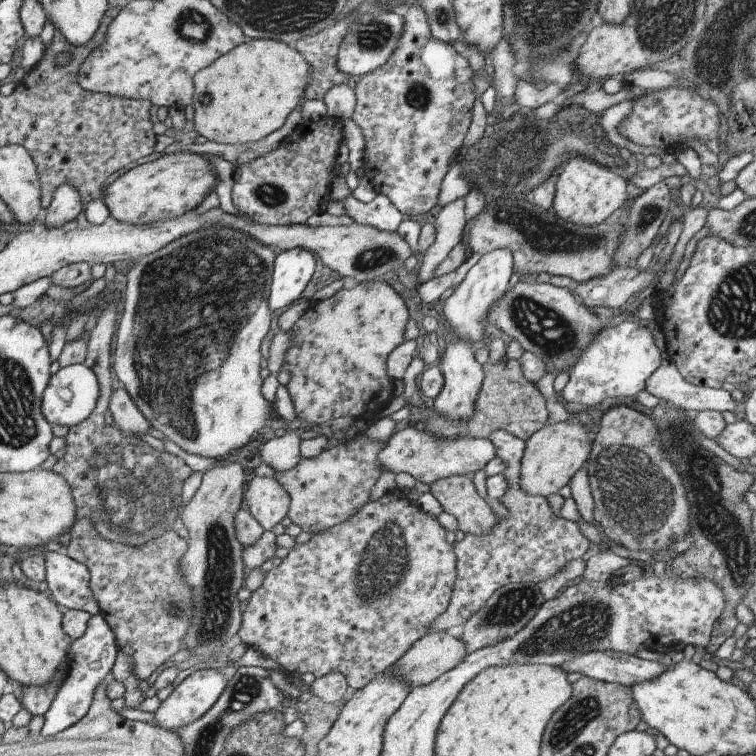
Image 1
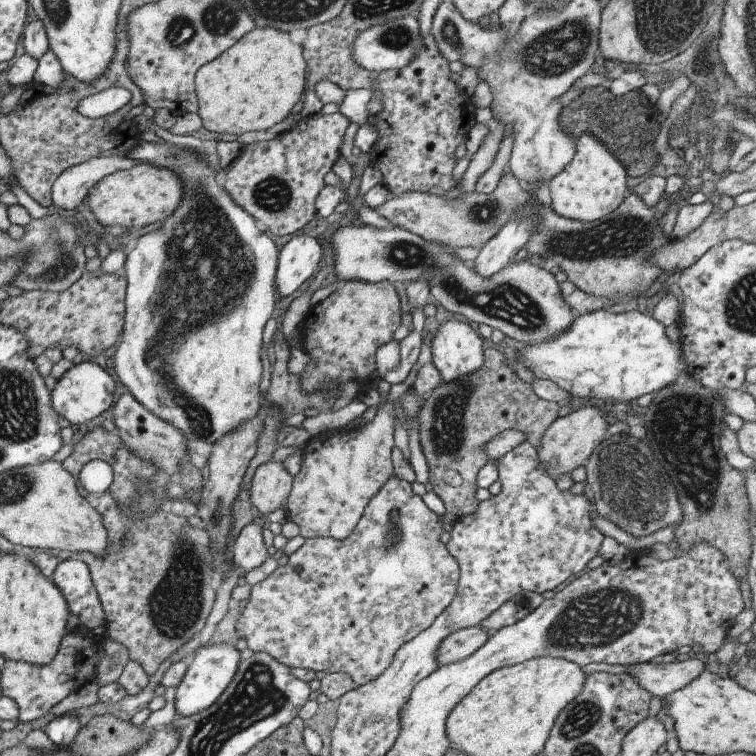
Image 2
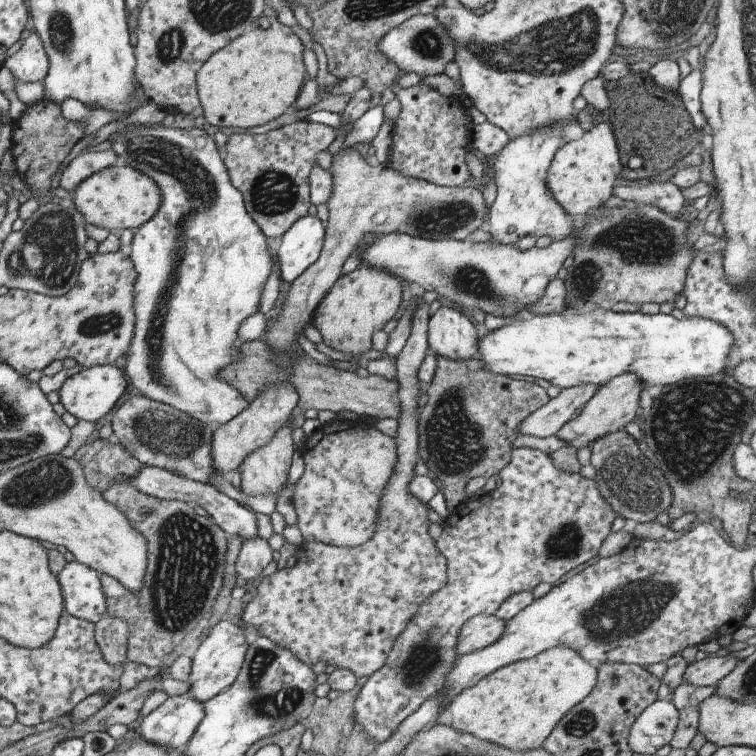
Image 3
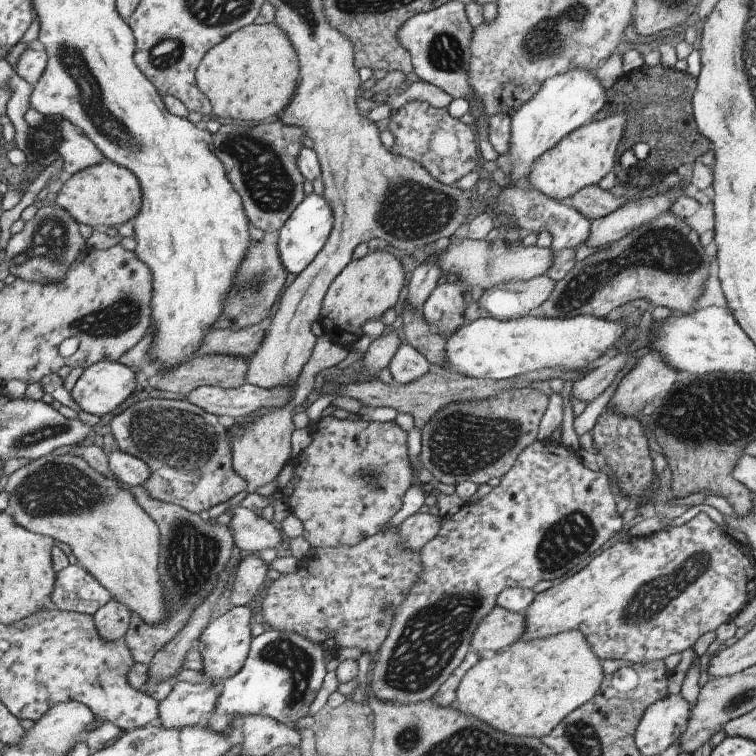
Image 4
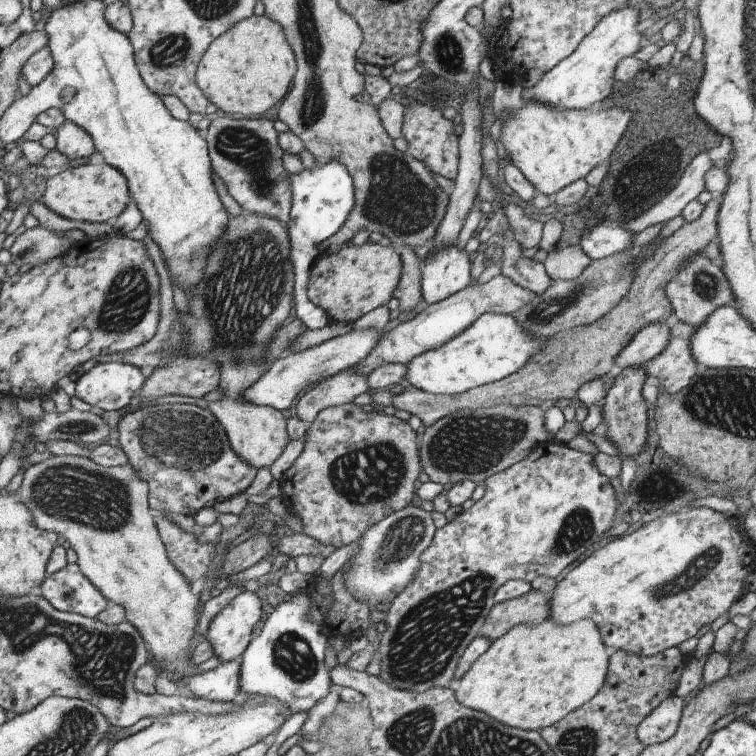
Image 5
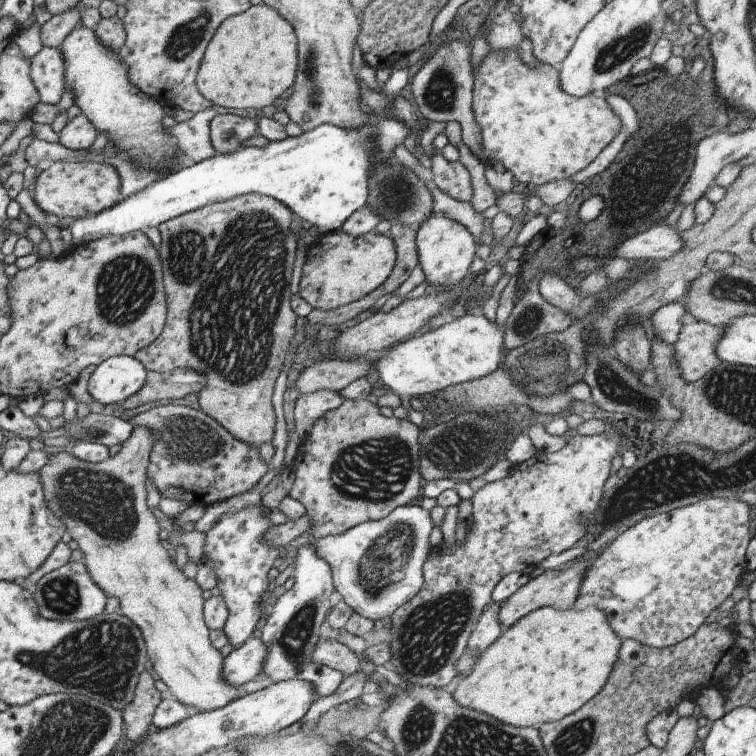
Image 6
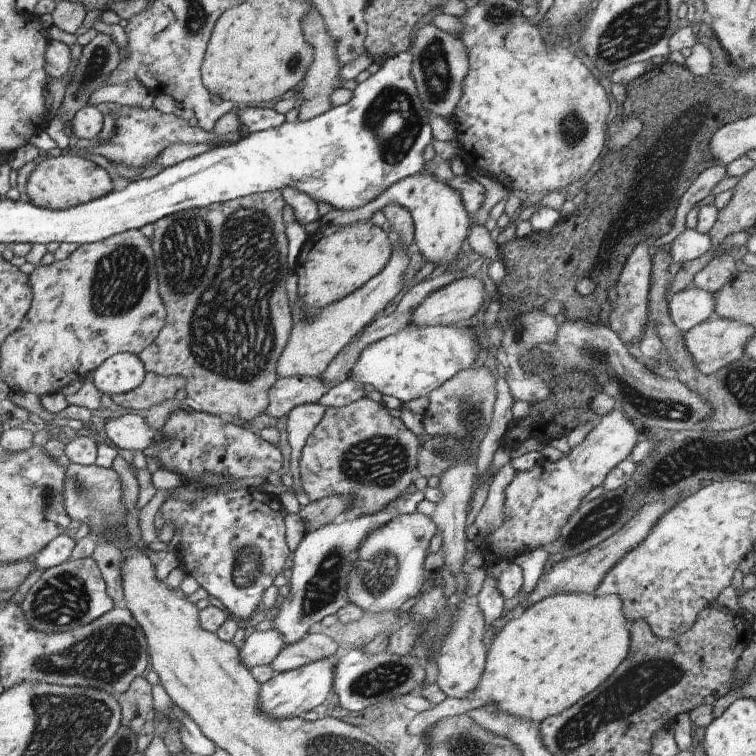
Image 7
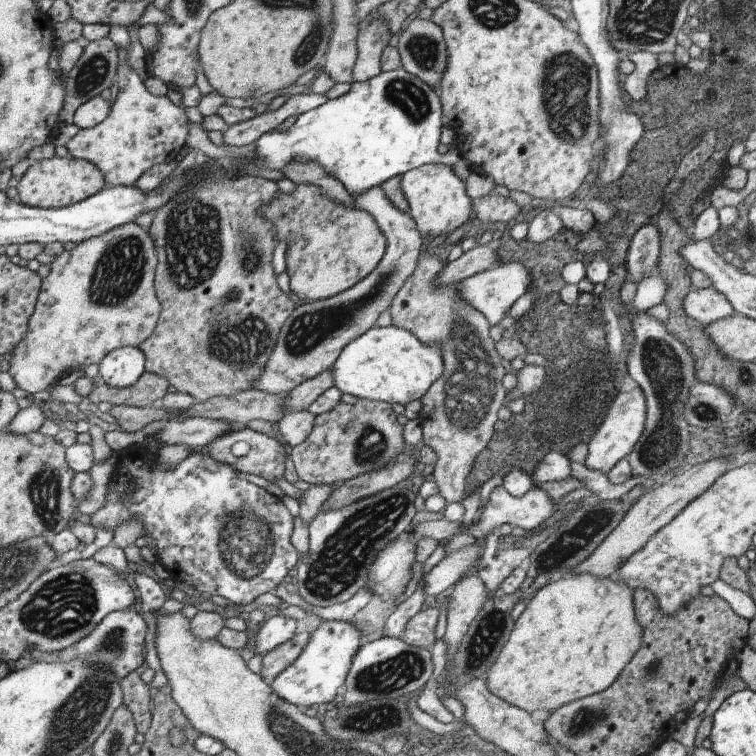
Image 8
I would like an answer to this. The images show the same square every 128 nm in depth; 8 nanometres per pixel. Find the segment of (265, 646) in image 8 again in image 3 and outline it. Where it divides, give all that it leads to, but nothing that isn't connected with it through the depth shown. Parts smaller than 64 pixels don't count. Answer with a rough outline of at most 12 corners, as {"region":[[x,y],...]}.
{"region":[[169,696],[141,720],[140,737],[181,752],[204,707]]}

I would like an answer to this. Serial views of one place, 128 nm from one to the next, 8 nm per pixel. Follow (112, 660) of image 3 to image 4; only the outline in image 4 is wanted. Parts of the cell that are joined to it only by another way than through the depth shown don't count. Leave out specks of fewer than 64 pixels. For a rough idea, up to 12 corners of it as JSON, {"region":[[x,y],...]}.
{"region":[[112,600],[93,615],[97,633],[107,641],[124,637],[131,613]]}

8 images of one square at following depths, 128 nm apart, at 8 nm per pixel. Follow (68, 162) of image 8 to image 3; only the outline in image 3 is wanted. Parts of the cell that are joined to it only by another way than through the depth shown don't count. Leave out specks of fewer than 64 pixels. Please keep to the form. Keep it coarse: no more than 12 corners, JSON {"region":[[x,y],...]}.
{"region":[[119,162],[79,182],[70,198],[85,222],[134,231],[160,191]]}

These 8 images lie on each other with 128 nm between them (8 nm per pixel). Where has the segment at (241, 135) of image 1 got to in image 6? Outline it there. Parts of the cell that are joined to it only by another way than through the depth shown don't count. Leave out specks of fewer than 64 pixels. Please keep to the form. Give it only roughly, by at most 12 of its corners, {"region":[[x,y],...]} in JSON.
{"region":[[261,3],[225,18],[195,86],[259,112],[297,70],[289,22]]}

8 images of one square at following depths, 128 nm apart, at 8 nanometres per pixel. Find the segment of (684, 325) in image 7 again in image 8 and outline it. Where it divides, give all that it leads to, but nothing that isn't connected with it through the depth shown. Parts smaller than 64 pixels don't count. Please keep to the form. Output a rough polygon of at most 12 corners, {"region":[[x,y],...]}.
{"region":[[713,287],[691,288],[681,307],[703,326],[734,313]]}

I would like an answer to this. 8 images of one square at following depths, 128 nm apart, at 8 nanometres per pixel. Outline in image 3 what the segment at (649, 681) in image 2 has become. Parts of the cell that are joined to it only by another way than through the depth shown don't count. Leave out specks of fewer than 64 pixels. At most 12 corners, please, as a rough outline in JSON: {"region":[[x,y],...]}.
{"region":[[710,655],[687,665],[682,681],[719,683],[738,664],[733,655]]}

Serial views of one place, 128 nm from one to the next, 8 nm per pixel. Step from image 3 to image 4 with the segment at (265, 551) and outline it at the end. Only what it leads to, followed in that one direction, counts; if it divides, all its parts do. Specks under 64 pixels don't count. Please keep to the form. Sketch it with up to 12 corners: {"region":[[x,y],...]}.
{"region":[[235,559],[230,605],[252,605],[265,587],[267,566]]}

